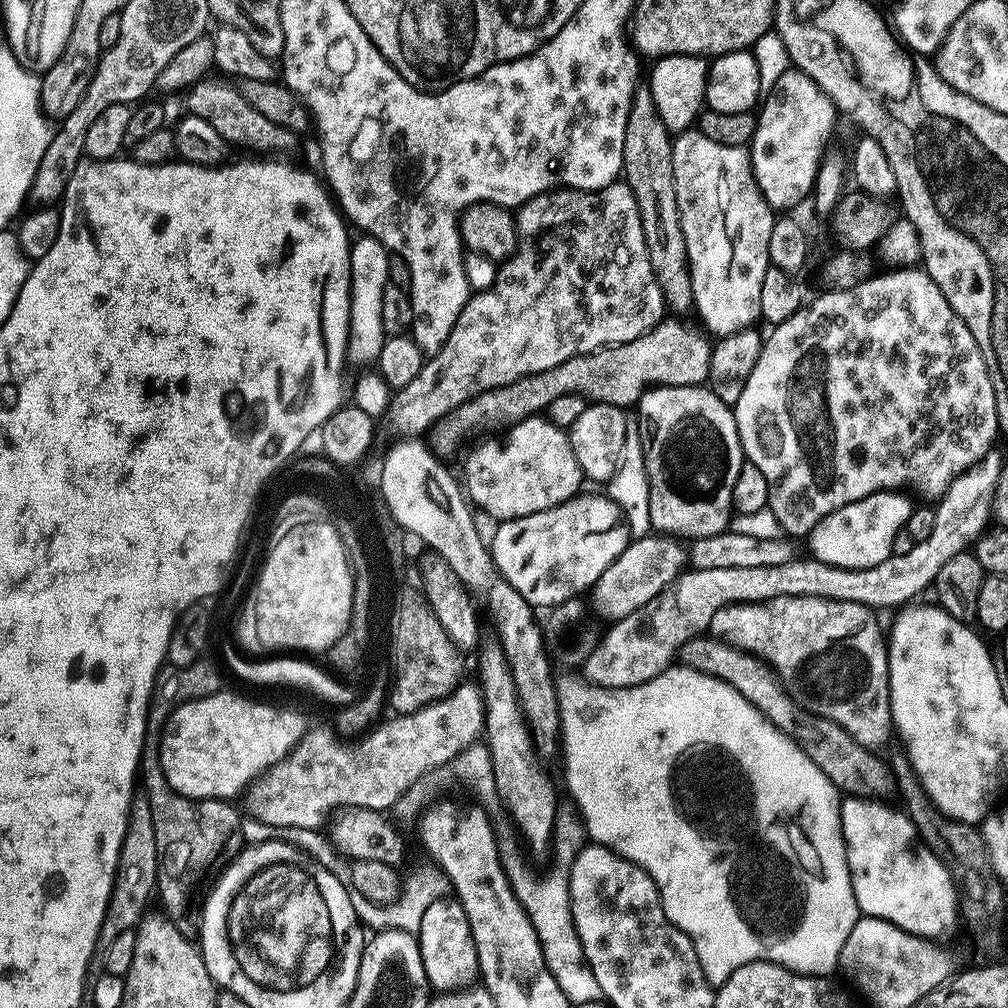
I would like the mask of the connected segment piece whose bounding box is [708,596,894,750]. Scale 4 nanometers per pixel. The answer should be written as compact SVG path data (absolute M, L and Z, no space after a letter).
M775 596L773 600L763 600L760 604L726 605L722 610L718 610L718 614L714 614L714 618L710 618L708 632L715 636L717 640L724 640L727 644L741 648L743 652L750 652L752 655L760 657L776 673L801 708L807 708L809 712L816 716L825 716L834 722L838 722L838 726L842 726L842 730L850 733L863 748L876 750L879 749L879 744L887 742L888 735L893 735L894 725L892 723L892 704L888 700L888 650L886 640L885 637L880 637L880 628L876 625L876 620L872 616L875 615L864 605L846 602L845 600L828 600L824 596Z

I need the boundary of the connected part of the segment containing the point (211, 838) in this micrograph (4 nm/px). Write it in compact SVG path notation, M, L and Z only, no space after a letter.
M201 658L194 661L190 666L169 671L169 676L166 677L167 675L165 675L157 683L154 689L154 706L148 709L148 725L144 731L144 748L140 751L138 772L142 777L142 795L148 799L150 818L154 822L154 842L158 845L158 874L156 875L155 895L158 900L160 896L160 900L164 903L164 908L168 912L184 912L187 910L188 903L192 900L192 891L204 880L204 871L219 858L224 844L230 843L234 838L237 839L242 819L241 813L236 813L235 803L223 800L197 802L189 798L189 796L178 794L170 786L170 782L162 770L160 740L164 737L164 729L168 727L172 709L177 708L179 704L186 703L187 700L201 700L221 691L220 672L214 665L207 664L206 661L207 659Z

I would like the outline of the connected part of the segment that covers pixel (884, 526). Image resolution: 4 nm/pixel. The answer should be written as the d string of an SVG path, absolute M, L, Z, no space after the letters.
M900 490L875 492L858 502L850 502L846 506L834 510L834 514L819 521L814 530L806 537L806 543L812 547L811 555L833 568L873 568L886 562L889 558L889 553L886 550L891 550L894 546L894 534L905 531L914 507L913 501L908 501L902 493L896 491Z

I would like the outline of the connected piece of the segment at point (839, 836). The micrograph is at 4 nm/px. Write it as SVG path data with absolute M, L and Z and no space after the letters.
M672 666L667 670L655 676L653 680L648 680L645 684L638 686L630 686L629 688L605 689L595 686L587 686L583 679L559 681L558 699L560 702L560 734L562 737L562 756L564 752L564 780L568 783L568 792L576 799L576 804L580 807L580 812L584 815L582 819L583 827L592 835L591 839L595 843L602 844L609 848L612 852L617 852L619 856L626 857L630 862L634 862L642 870L646 870L646 874L650 874L650 878L656 884L656 889L660 892L660 901L664 907L664 912L670 918L670 922L678 930L682 930L690 938L690 942L694 946L694 950L698 954L698 962L702 966L704 976L708 979L708 983L713 986L725 984L730 978L730 974L734 974L734 970L738 970L747 964L753 964L756 960L768 960L771 964L781 964L783 968L788 968L791 972L803 972L814 976L827 977L828 972L836 972L840 962L840 951L842 946L846 946L846 938L850 938L850 930L854 930L856 921L861 919L862 913L860 907L856 904L854 898L854 890L852 889L852 879L850 878L850 870L848 869L848 849L844 847L844 831L840 829L840 804L836 800L837 785L826 778L826 774L822 774L822 770L818 770L818 766L814 766L814 762L806 755L802 749L796 745L795 740L791 736L780 732L768 721L766 716L757 710L753 704L746 702L746 698L742 698L742 694L738 694L738 690L734 690L728 684L723 684L718 678L707 676L701 672L695 672L683 666Z

